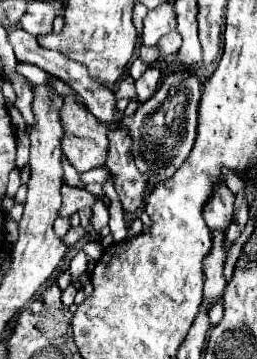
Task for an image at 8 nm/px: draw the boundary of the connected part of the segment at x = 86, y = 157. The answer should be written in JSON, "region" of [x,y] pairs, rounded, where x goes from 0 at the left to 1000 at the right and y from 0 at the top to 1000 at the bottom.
{"region":[[[249,273],[233,329],[249,340],[241,418],[265,451],[304,479],[405,462],[420,440],[420,357],[467,357],[467,345],[389,345],[280,273]]]}

